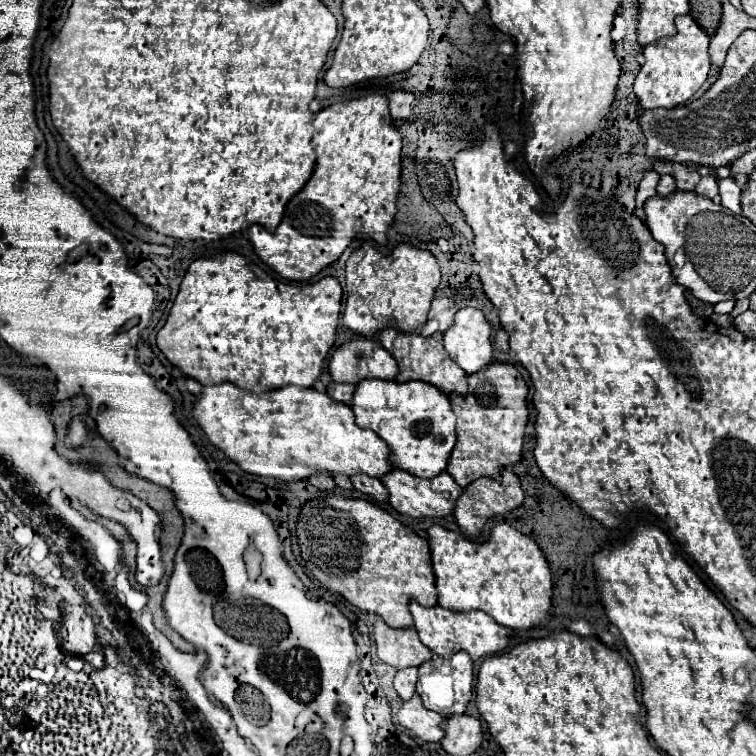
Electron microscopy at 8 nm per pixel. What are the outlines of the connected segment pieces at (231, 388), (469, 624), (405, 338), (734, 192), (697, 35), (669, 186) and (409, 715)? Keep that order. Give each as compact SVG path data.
M223 382L217 386L203 388L203 396L197 400L193 416L203 428L203 432L209 436L209 442L223 450L225 456L239 464L239 468L247 474L277 478L283 482L299 482L319 472L327 472L331 476L367 474L371 478L383 478L395 468L391 460L387 460L387 456L391 454L387 452L387 444L383 444L383 440L379 440L375 432L359 428L347 404L339 404L331 400L327 394L317 392L315 388L285 386L257 396L247 390L241 390L235 384Z
M411 602L409 608L411 608L413 620L415 620L415 630L419 632L421 642L431 652L441 654L443 658L451 658L455 652L463 650L471 656L471 660L477 660L481 656L493 656L493 654L505 650L509 644L509 630L479 610L453 612L453 610L445 610L441 606L425 608L417 602Z
M387 328L385 332L379 334L379 344L383 344L383 348L387 348L387 352L391 352L391 356L395 356L397 360L399 366L397 382L421 380L437 386L445 394L459 394L459 396L467 394L467 374L463 372L463 368L459 368L459 364L451 360L451 356L447 356L447 350L443 348L441 332L423 338L419 334L399 334L397 330Z
M717 178L717 184L719 184L721 206L729 208L731 212L741 212L741 202L739 202L741 188L735 184L735 180L733 178Z
M687 16L675 18L677 34L667 40L657 40L643 48L645 64L641 66L633 90L643 108L673 108L683 106L707 80L709 74L709 36Z
M661 176L659 184L657 184L657 194L667 196L667 194L673 194L673 192L677 192L677 186L675 186L673 178L671 176Z
M417 694L401 706L397 718L399 718L401 726L411 730L423 742L441 742L441 738L445 736L443 730L441 730L443 716L437 714L437 712L427 710L421 704L421 698Z

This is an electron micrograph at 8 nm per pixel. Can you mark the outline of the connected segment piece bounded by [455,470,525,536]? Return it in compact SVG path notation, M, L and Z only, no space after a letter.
M505 470L505 478L503 482L497 482L497 480L491 480L491 478L479 478L475 480L473 484L469 484L463 494L459 496L457 500L457 508L455 508L455 520L457 524L461 526L461 530L469 536L479 536L483 532L483 526L489 518L495 518L495 516L505 516L507 512L519 508L525 500L525 494L521 490L521 484L519 484L519 478Z

